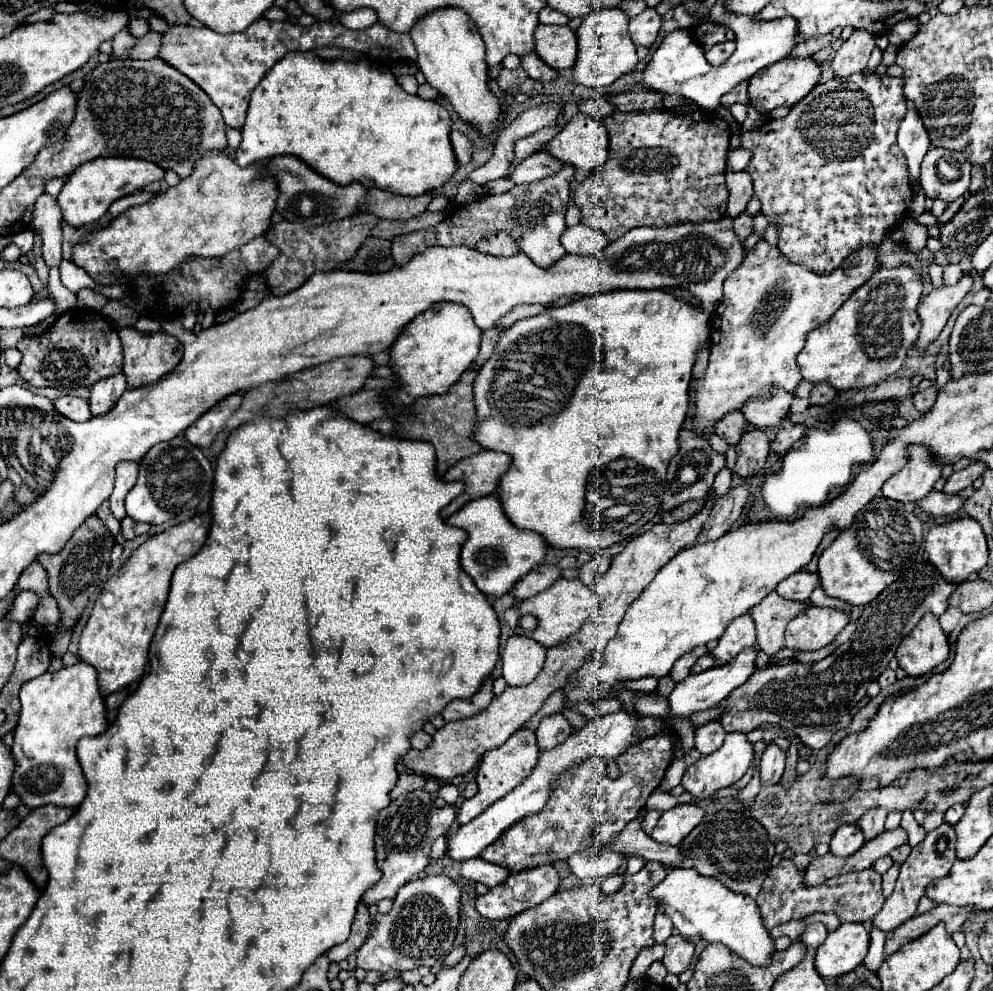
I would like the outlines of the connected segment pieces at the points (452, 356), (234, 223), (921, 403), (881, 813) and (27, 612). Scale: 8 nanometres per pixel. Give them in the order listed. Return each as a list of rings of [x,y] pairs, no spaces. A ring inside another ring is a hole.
[[[436,303],[412,319],[392,345],[392,365],[404,391],[412,397],[436,395],[448,391],[460,375],[474,363],[480,351],[482,331],[476,327],[470,311],[460,303]]]
[[[208,151],[196,163],[190,177],[184,177],[178,185],[168,187],[164,193],[158,193],[148,203],[134,205],[120,213],[110,225],[92,233],[88,239],[80,241],[74,247],[72,261],[82,267],[94,279],[96,273],[116,273],[136,275],[136,273],[168,273],[170,267],[182,263],[192,255],[200,257],[222,257],[228,251],[242,247],[258,235],[264,235],[270,227],[270,217],[276,209],[278,185],[270,177],[264,163],[254,163],[250,167],[240,167],[234,157],[226,151]]]
[[[928,387],[928,389],[924,389],[924,391],[918,391],[918,393],[914,395],[914,407],[916,407],[920,413],[926,413],[926,411],[932,409],[936,397],[938,397],[938,387]]]
[[[876,809],[876,811],[868,811],[864,813],[864,817],[860,817],[858,825],[864,831],[866,841],[878,837],[884,833],[884,821],[886,821],[886,811],[884,809]]]
[[[18,591],[18,595],[10,605],[10,611],[4,617],[20,625],[26,625],[34,615],[36,605],[38,605],[38,595],[34,595],[32,591]]]

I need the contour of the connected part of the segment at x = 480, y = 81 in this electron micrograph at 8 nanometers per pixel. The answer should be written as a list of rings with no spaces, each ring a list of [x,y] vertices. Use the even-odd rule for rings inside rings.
[[[442,7],[424,17],[420,17],[410,29],[418,53],[418,67],[424,73],[426,81],[444,95],[456,113],[476,125],[484,135],[490,135],[502,121],[502,109],[498,99],[490,93],[486,81],[486,61],[484,61],[484,41],[478,35],[470,15],[464,15],[464,9]]]

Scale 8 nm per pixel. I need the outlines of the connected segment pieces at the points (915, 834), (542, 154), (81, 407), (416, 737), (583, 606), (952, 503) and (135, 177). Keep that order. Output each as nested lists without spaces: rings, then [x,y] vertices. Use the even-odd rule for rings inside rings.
[[[904,811],[902,814],[902,827],[908,833],[908,845],[910,847],[916,847],[926,835],[926,831],[916,823],[916,819],[914,819],[914,815],[910,811]]]
[[[538,151],[530,157],[526,157],[510,175],[506,175],[506,179],[510,179],[512,183],[532,183],[538,179],[544,179],[552,173],[556,173],[560,169],[560,161],[552,159],[550,153],[546,151]]]
[[[60,397],[54,401],[54,407],[68,419],[74,419],[74,421],[88,421],[92,417],[90,413],[90,407],[88,407],[88,401],[86,399],[80,399],[80,397]]]
[[[418,731],[418,733],[412,735],[410,743],[412,743],[414,749],[426,749],[426,747],[432,743],[432,737],[430,737],[426,731]]]
[[[560,577],[560,579],[556,579],[548,589],[544,589],[544,591],[536,593],[534,597],[524,599],[522,603],[510,607],[510,609],[506,611],[506,621],[508,621],[508,625],[510,625],[510,629],[512,629],[514,633],[526,635],[526,637],[538,641],[538,643],[544,645],[544,647],[554,647],[554,645],[558,645],[560,641],[564,641],[564,639],[568,639],[570,635],[574,635],[574,633],[582,627],[582,623],[596,611],[596,607],[598,607],[598,599],[596,599],[594,591],[588,589],[580,579],[564,579],[564,577]],[[522,615],[534,615],[534,617],[538,619],[538,627],[536,627],[534,631],[516,629],[514,623],[518,623],[518,619],[520,619]]]
[[[930,491],[928,497],[918,501],[918,505],[930,515],[952,515],[966,505],[966,499],[962,499],[958,495],[946,495],[946,493]]]
[[[104,157],[104,159],[94,159],[78,167],[64,183],[60,195],[58,195],[58,205],[62,209],[62,219],[70,227],[82,227],[88,223],[98,221],[110,207],[112,201],[130,195],[144,185],[152,181],[160,181],[164,177],[164,169],[156,163],[142,161],[142,159],[128,159],[128,157]]]

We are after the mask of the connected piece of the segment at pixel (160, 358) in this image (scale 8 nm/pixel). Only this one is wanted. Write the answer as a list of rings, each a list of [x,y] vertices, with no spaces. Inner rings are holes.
[[[120,327],[118,337],[124,347],[122,371],[126,375],[128,387],[144,387],[144,385],[156,383],[168,371],[172,371],[182,359],[182,351],[184,351],[182,343],[168,333],[144,333],[144,331],[138,331],[136,327]]]

